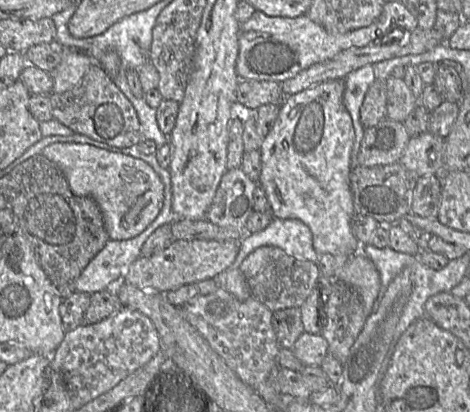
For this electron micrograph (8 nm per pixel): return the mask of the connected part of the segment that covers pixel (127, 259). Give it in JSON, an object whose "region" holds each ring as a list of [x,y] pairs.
{"region":[[[172,188],[164,189],[162,208],[156,218],[145,228],[144,231],[133,238],[126,240],[109,239],[105,246],[90,260],[81,272],[75,284],[76,291],[91,295],[95,292],[115,287],[119,282],[122,282],[124,271],[140,256],[141,247],[151,233],[164,224],[171,224],[175,219],[172,210]]]}

